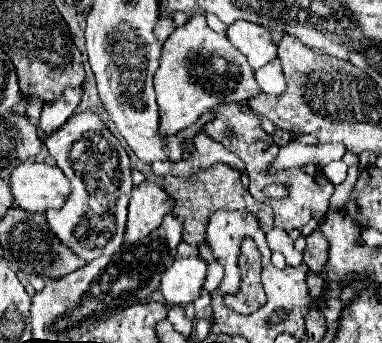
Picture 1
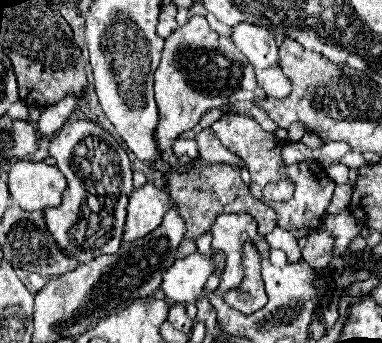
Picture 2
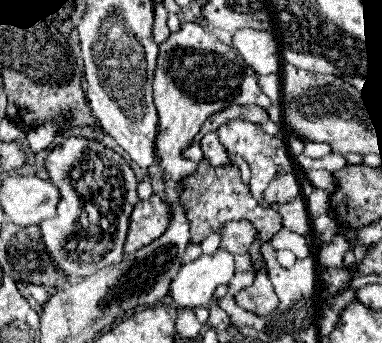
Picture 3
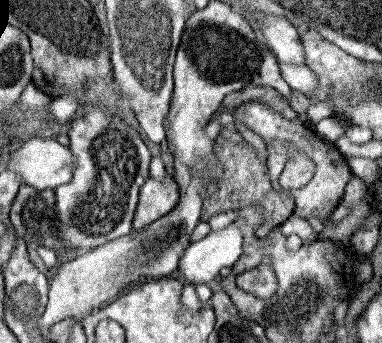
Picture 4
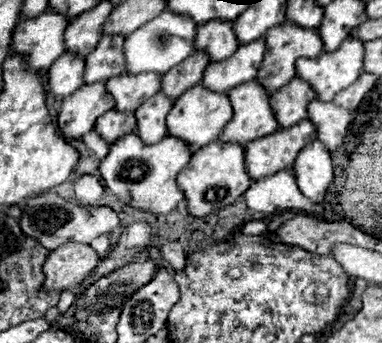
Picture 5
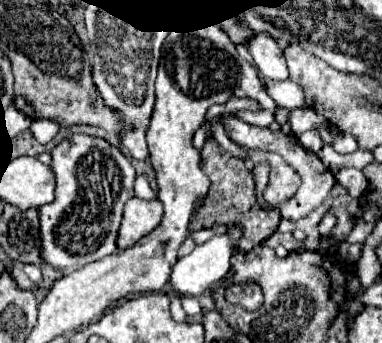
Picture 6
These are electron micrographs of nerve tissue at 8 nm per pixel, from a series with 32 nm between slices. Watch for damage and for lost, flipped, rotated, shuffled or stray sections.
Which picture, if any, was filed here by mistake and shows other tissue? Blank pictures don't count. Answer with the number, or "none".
5

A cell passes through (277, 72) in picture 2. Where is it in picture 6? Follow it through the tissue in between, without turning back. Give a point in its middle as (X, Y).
(288, 94)

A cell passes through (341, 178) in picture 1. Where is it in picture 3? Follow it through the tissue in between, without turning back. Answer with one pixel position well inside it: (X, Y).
(324, 180)

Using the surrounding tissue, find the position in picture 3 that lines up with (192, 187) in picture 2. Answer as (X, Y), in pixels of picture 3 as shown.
(194, 193)

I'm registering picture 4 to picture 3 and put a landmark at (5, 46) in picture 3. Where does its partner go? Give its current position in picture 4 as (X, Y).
(32, 10)

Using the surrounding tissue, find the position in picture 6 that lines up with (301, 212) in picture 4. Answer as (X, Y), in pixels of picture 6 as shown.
(287, 224)

